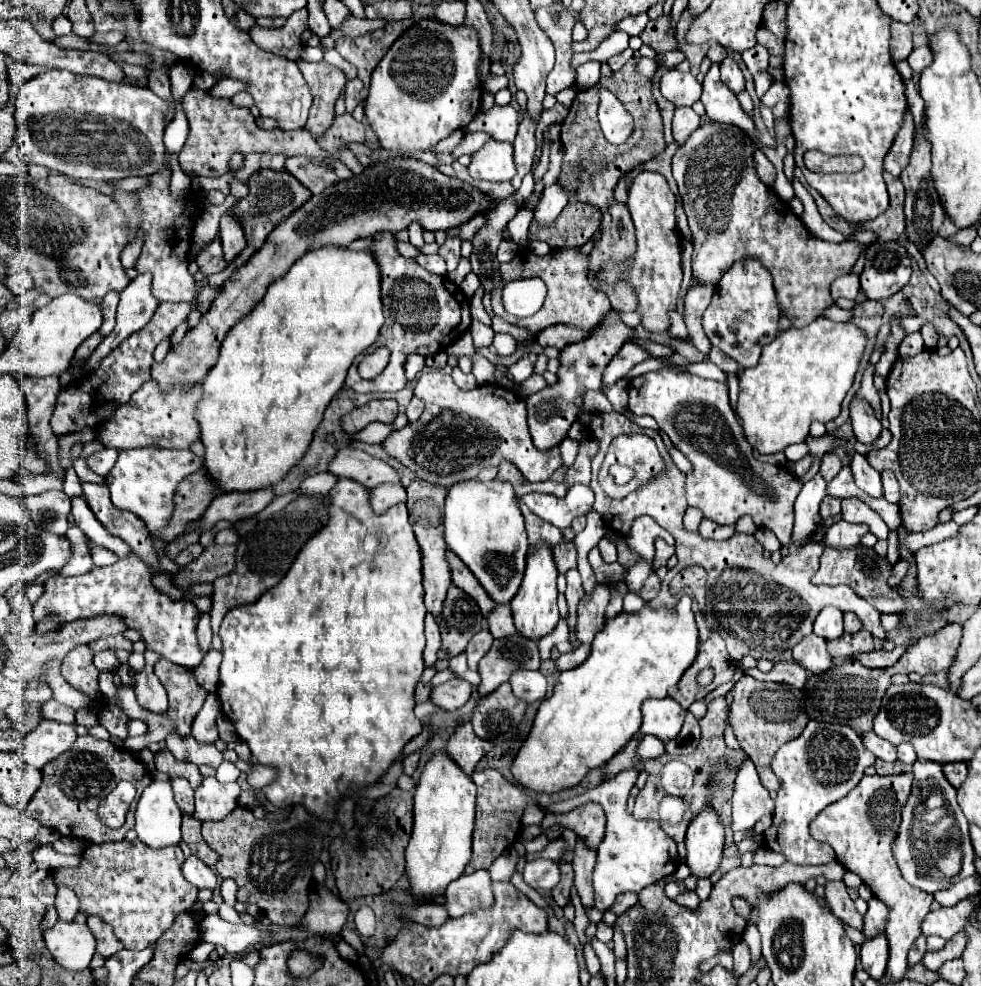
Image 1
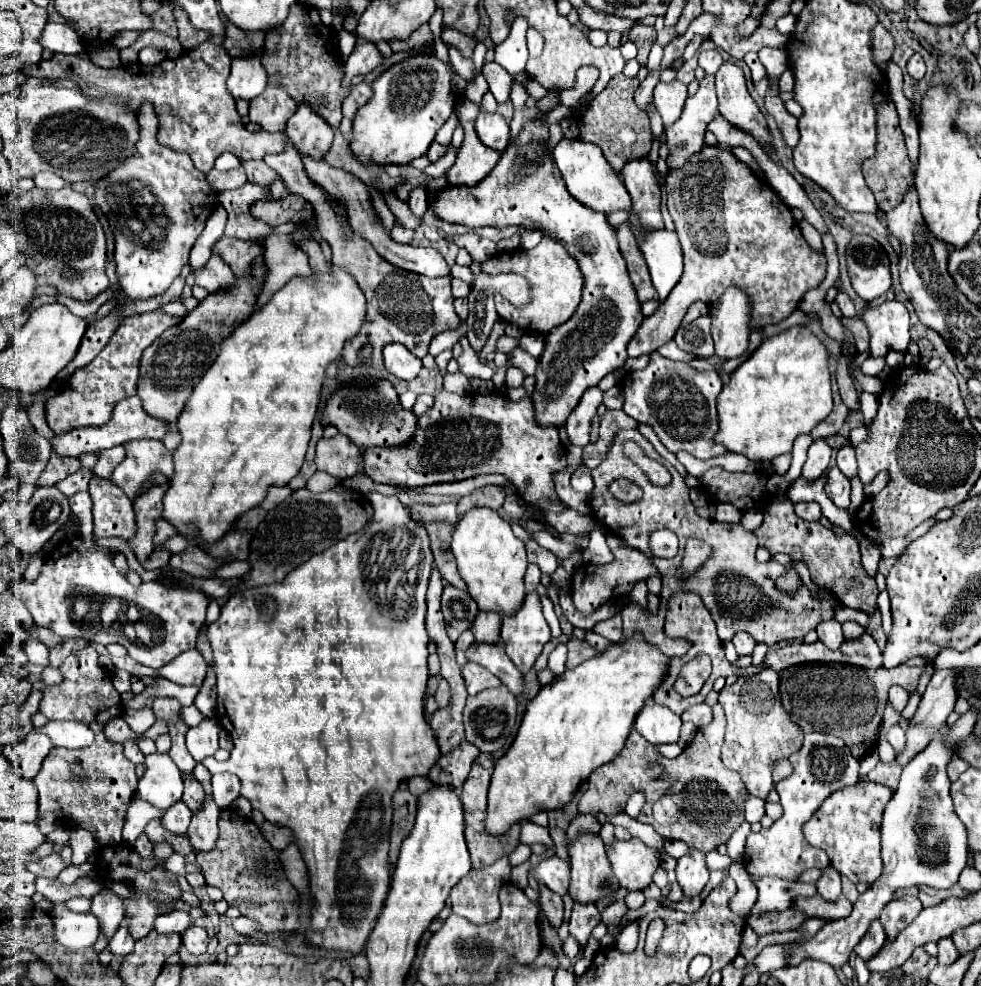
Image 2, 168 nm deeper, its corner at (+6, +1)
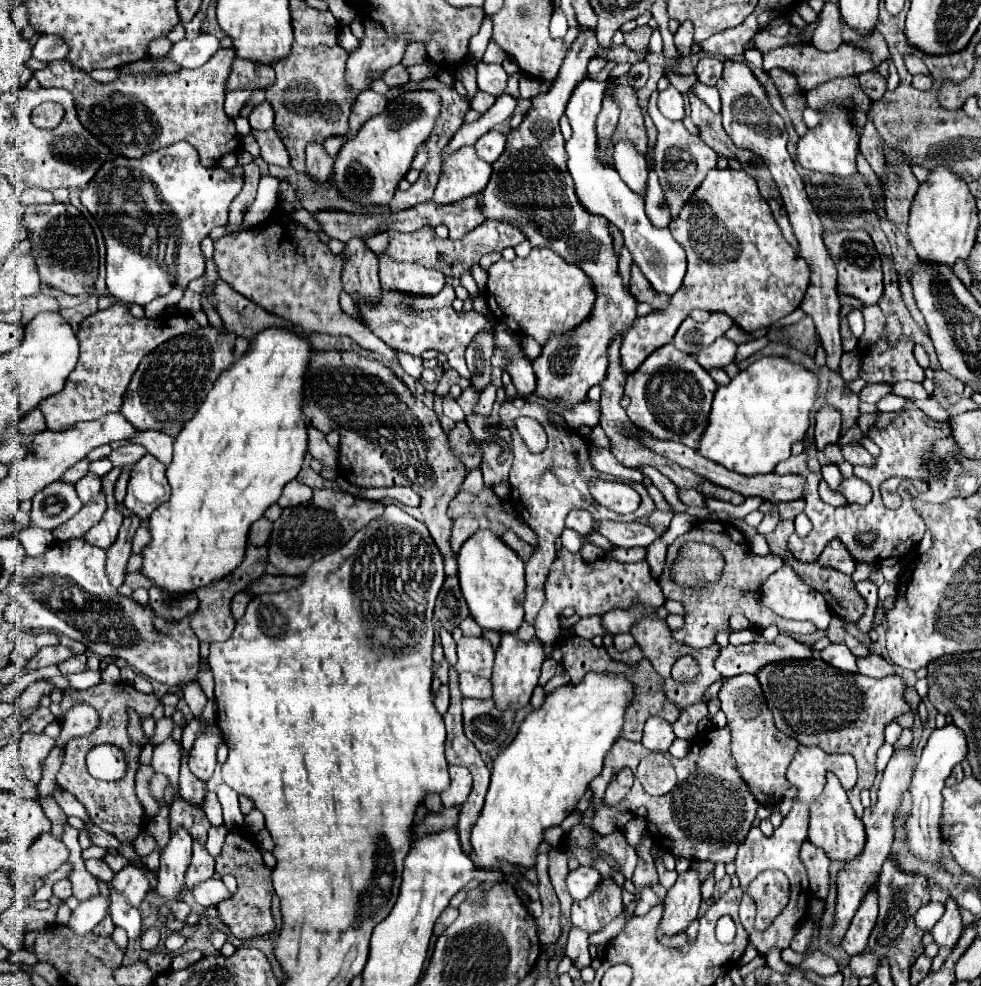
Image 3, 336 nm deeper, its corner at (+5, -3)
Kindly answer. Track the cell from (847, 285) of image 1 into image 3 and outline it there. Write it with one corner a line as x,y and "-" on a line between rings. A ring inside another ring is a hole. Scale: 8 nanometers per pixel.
850,310
850,314
848,314
848,322
850,322
850,330
854,332
854,336
860,338
862,332
864,332
864,318
862,318
862,312
858,312
858,310

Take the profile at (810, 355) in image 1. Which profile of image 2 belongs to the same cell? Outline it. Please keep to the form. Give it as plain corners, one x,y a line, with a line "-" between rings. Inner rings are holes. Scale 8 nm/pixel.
805,326
789,328
777,336
765,338
763,344
729,376
729,382
723,386
717,396
717,414
719,430
713,440
725,446
727,452
743,454
751,462
773,460
781,454
793,450
793,442
801,434
809,434
833,408
831,398
831,372
827,366
827,350
819,338
815,338

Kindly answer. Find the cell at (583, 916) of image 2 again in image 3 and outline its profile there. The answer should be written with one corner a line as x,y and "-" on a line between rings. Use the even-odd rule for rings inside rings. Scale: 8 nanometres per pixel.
572,928
570,936
568,936
568,946
566,946
566,956
570,956
574,960
576,968
586,968
590,966
590,952
588,952
588,932
580,930
580,928

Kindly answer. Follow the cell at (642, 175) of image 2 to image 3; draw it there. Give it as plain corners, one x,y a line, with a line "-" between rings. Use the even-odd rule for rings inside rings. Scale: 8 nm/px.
616,144
614,148
614,166
618,170
618,174
622,176
622,180
638,194
644,196
646,194
646,158
642,154
638,154
634,150
632,144

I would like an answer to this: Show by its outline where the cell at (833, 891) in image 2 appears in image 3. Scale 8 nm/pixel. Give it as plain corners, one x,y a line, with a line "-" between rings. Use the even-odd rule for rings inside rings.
806,842
802,844
802,862
806,864
806,870
808,870
808,878
810,878
810,890
816,898
826,898
828,896
828,880
830,880
830,874
828,874
828,866
830,866
830,860
828,856
814,844

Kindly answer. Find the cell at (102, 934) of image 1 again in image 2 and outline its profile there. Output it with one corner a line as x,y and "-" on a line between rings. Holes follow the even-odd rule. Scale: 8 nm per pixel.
111,888
101,890
97,896
93,896
93,906
91,906
93,914
99,918
101,924
101,932
107,934
107,938
111,938
117,928
119,922
125,916
125,906
123,906
123,898
117,896

